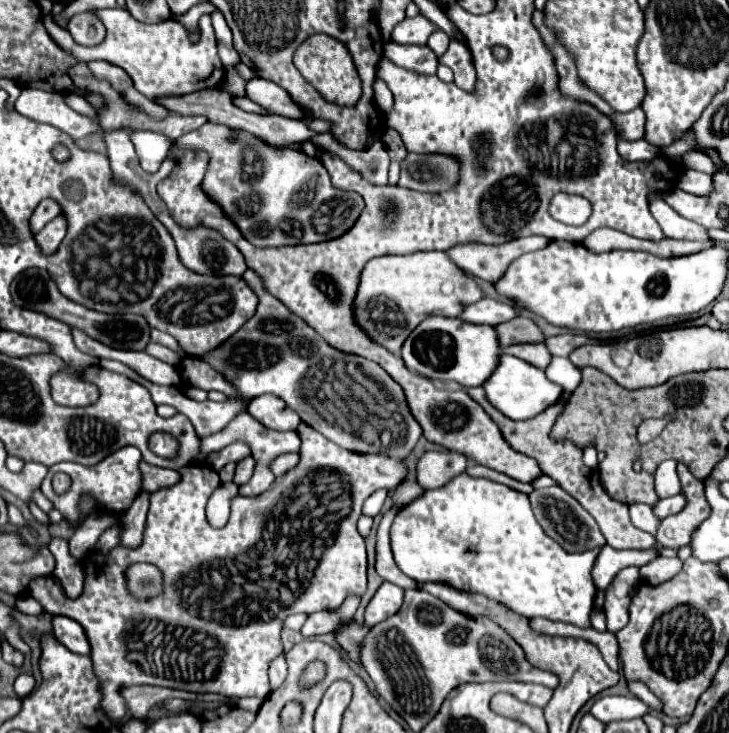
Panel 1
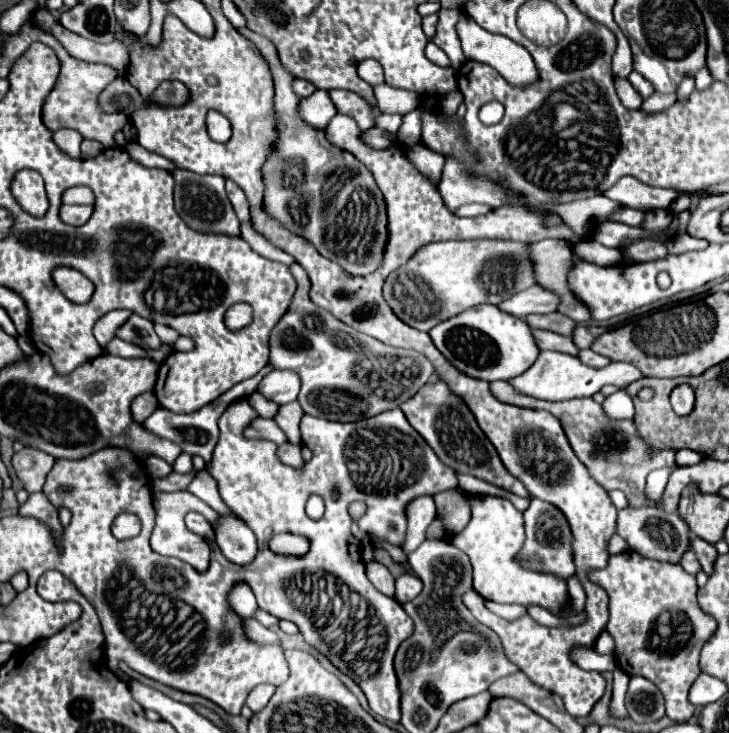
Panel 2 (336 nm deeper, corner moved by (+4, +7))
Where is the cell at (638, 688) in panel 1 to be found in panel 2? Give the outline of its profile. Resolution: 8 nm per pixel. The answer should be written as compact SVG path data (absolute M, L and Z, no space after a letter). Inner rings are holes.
M586 647L574 649L574 651L572 651L572 659L574 659L574 663L578 663L582 669L590 669L590 671L606 673L606 671L614 671L614 669L616 669L614 657L602 657L602 655L598 655L594 649L586 649Z

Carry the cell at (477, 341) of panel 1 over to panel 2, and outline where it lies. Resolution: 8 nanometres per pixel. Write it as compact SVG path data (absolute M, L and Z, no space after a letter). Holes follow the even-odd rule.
M478 305L458 313L430 331L436 349L462 373L482 381L508 381L524 373L538 357L538 347L524 319L502 313L494 305Z

